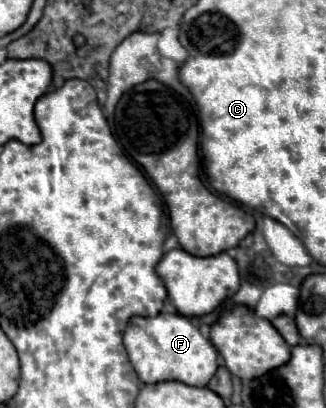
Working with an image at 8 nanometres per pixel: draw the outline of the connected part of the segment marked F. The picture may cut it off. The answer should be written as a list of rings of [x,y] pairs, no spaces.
[[[181,314],[133,316],[125,330],[125,348],[143,384],[177,380],[189,386],[207,386],[217,370],[217,350],[199,328]]]

